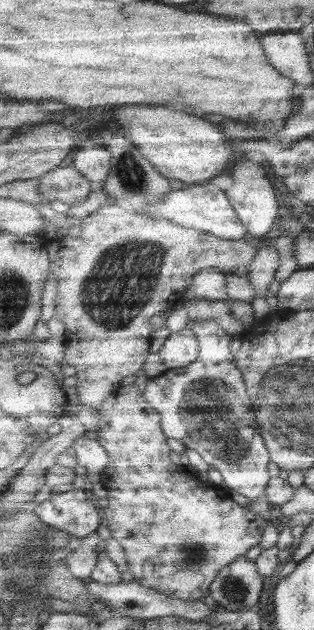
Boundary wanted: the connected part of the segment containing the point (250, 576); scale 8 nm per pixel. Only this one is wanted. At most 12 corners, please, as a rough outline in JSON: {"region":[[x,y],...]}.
{"region":[[242,557],[210,586],[218,607],[258,607],[264,576]]}

